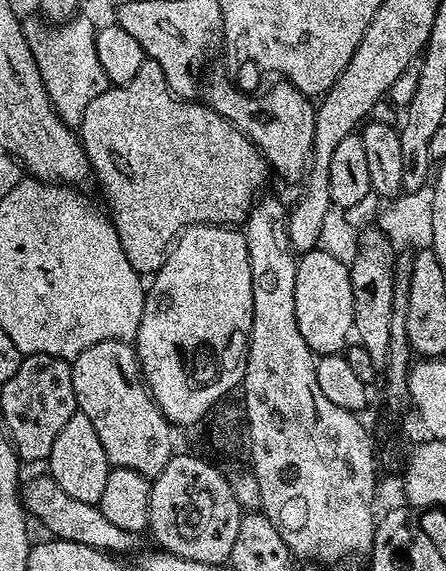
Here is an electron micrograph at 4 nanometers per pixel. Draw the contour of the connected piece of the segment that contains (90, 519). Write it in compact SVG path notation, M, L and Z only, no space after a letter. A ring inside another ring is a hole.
M50 475L43 477L31 477L18 486L17 492L22 500L23 508L32 518L35 517L41 524L47 525L52 538L60 541L72 541L73 543L85 543L85 547L99 549L103 553L112 555L124 555L130 549L144 548L144 534L124 531L115 526L99 509L98 505L81 503L81 499L73 499L73 495L65 495L61 487Z

